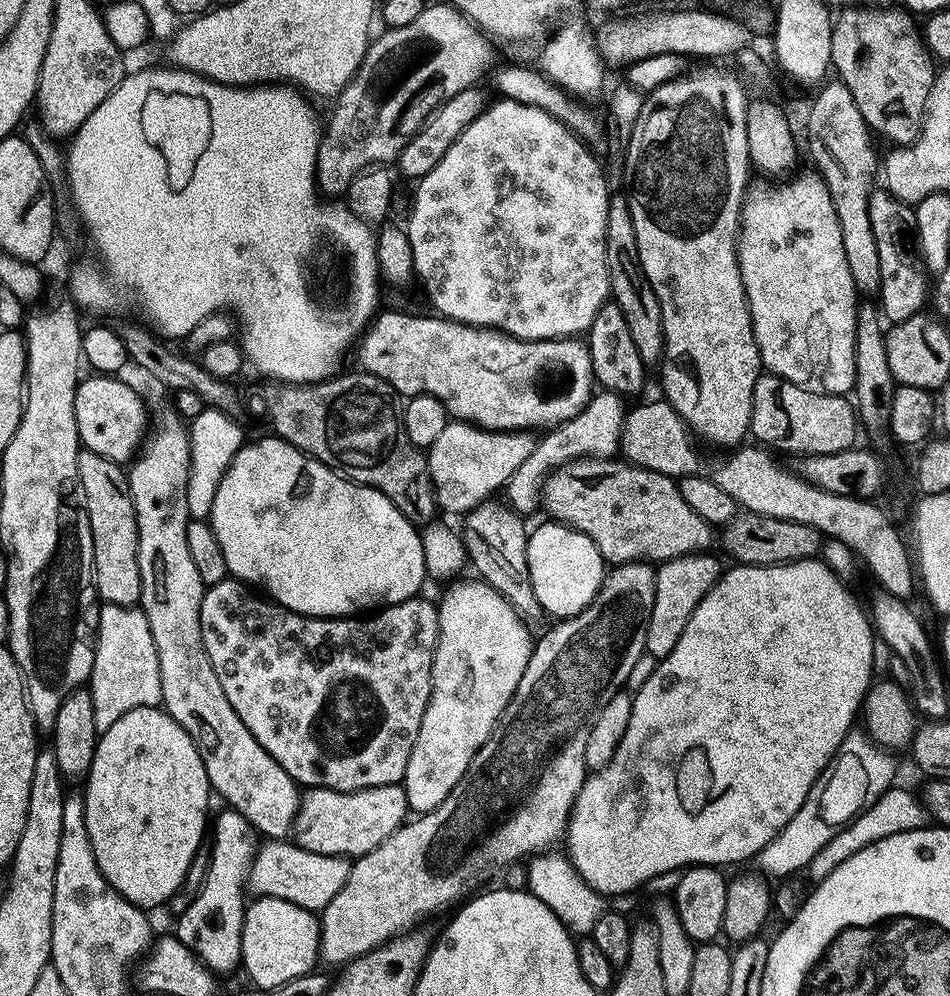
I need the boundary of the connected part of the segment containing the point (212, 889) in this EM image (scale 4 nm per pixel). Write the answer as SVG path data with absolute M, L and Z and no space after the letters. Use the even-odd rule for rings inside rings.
M231 810L223 811L217 814L216 821L214 821L214 816L210 824L210 847L212 852L209 858L209 870L205 876L205 881L202 882L200 893L194 898L194 902L190 904L189 909L175 921L176 928L174 928L174 934L177 938L213 974L232 972L235 968L239 969L241 967L240 955L242 954L242 926L244 925L244 909L246 907L246 899L244 900L244 896L246 897L246 881L252 859L256 856L258 847L258 833L252 824L246 822L246 818L242 818L242 814Z

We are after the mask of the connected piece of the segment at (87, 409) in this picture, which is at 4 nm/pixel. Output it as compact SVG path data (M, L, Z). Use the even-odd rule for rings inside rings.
M99 374L83 377L75 392L75 421L81 445L100 457L119 464L129 463L139 451L147 433L150 414L141 398L128 384L116 376Z

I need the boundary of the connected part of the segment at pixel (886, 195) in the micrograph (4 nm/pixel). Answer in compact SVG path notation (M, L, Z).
M873 190L868 205L874 242L878 242L878 308L885 321L897 324L921 311L928 300L930 273L920 257L920 246L916 243L916 213L913 205L904 204L887 190Z

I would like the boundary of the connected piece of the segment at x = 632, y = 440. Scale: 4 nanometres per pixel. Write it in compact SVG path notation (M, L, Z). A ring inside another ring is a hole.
M657 398L649 404L627 409L620 431L619 455L629 464L637 464L640 468L654 470L663 476L683 478L695 476L701 471L700 452L695 443L697 444L697 441L692 429L678 414L678 410L674 410L674 406L667 400Z

